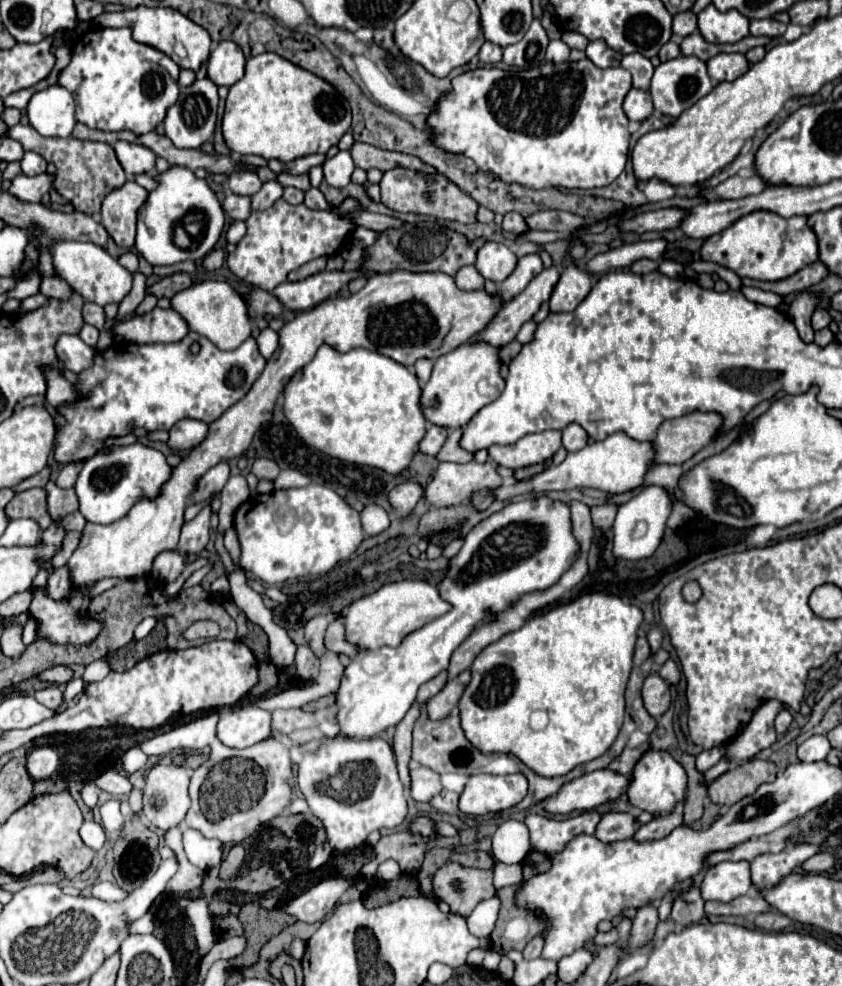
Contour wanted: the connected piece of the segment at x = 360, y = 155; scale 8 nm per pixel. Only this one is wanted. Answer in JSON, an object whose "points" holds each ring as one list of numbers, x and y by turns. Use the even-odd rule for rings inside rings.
{"points":[[355,142,349,152,351,152,351,158,353,158,355,166,363,168,363,170,379,168,381,172,387,172,391,168,403,166,403,168,423,170,423,172,435,172,435,168,429,168,427,164,421,164,421,160,417,160,417,156,407,156,407,154,401,154,401,152,381,150,377,146,363,144,363,142]]}

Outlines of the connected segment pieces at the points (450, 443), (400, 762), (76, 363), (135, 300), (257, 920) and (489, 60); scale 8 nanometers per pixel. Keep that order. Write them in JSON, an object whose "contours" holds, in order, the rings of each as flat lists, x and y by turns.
{"contours":[[[459,428,459,430,453,430,453,432,449,434,449,438,447,438,445,444,441,446,441,450,435,454,435,458,437,458,439,462,457,462,457,464,461,464,461,462,471,462,473,456,469,456,469,452,465,452,465,450,457,444,459,438,461,438,461,428]],[[415,702,409,708,409,712,405,714,405,718,401,720,401,724,397,724,397,732,393,738,393,752,395,752,397,766,399,766,399,778,405,784,405,788,409,788,409,768,407,766,411,758,411,730,421,712,423,712,423,706]],[[61,334,55,344,55,354,59,362,69,368,71,372,81,372,85,364,89,364,89,356,93,356,93,348,87,346,79,336]],[[134,273,133,285,130,293,119,304,116,321,124,320,127,316,135,312,137,306,146,296,146,277,140,273]],[[247,904,241,912,241,922,245,928,245,950,241,954,241,966,249,966,257,960,261,946,269,938,297,920,283,910,265,910,257,904]],[[485,42,479,50,479,60,483,64,497,64,497,62,501,62,501,52,503,52,501,46,497,46,493,42]]]}

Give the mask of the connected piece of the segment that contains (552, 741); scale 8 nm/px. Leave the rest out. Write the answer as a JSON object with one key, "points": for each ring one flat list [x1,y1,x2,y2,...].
{"points":[[591,592,529,618,519,630,489,644,475,658,471,666,473,678,459,700,461,726,467,740,485,754,515,754,525,766,545,778,563,776,573,768,603,756,615,742,623,724,623,696,641,622,641,608,625,604,613,594]]}

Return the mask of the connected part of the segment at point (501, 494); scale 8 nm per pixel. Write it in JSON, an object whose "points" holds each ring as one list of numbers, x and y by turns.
{"points":[[617,432,605,440,594,441,587,444,579,452,567,454,567,458,559,466,549,466,541,474,535,474,533,478,519,480,515,484,503,484,495,490,491,490,493,500,507,502,521,494,541,494,549,490,569,490,569,488,597,488,607,494,621,494,627,490,637,488,643,482,643,474,651,468,653,460,653,444,651,442,637,442,629,440,623,432]]}

